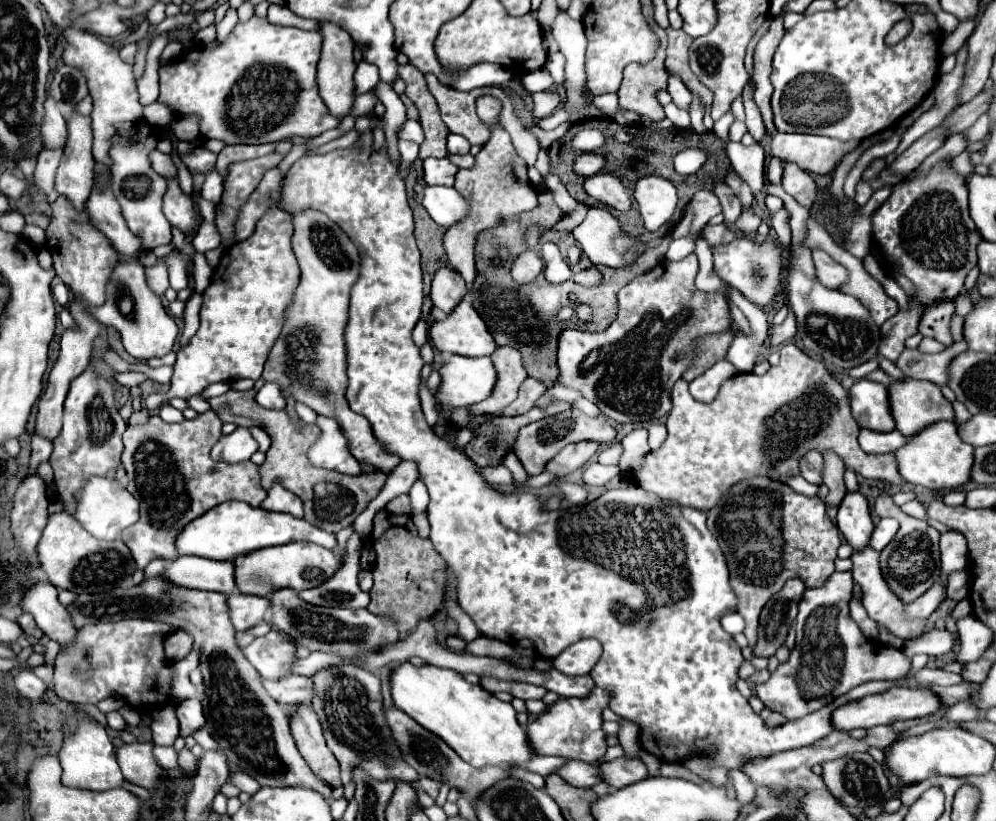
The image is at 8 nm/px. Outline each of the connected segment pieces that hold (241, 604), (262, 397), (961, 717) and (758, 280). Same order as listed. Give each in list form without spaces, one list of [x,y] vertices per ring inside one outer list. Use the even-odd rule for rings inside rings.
[[[233,593],[229,595],[229,613],[231,621],[237,631],[247,631],[261,623],[265,619],[267,609],[271,607],[271,601],[265,597],[255,597],[255,595],[241,595]]]
[[[266,383],[258,392],[256,401],[268,409],[282,409],[286,406],[277,383]]]
[[[969,700],[959,702],[950,707],[944,718],[950,722],[967,722],[976,719],[980,712],[974,708]]]
[[[735,237],[729,245],[713,247],[713,271],[725,283],[741,291],[751,303],[765,307],[775,299],[781,283],[781,249],[775,243],[757,243],[755,237]]]

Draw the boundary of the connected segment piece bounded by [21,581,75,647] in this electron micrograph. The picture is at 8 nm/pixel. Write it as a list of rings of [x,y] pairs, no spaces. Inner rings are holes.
[[[39,581],[25,589],[21,599],[21,609],[35,617],[37,627],[53,641],[59,641],[65,647],[75,633],[73,623],[69,621],[67,609],[57,601],[57,589],[47,583]]]

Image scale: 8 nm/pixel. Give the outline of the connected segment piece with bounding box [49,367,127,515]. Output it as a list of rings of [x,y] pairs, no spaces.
[[[87,367],[71,383],[69,395],[65,399],[63,431],[53,441],[53,453],[49,457],[57,495],[63,501],[65,511],[69,515],[75,515],[77,503],[79,503],[75,495],[83,489],[83,485],[91,477],[105,477],[107,471],[117,469],[121,465],[121,453],[123,453],[121,435],[125,427],[127,423],[117,413],[117,407],[113,401],[111,381],[105,377],[97,377],[93,373],[93,367]]]

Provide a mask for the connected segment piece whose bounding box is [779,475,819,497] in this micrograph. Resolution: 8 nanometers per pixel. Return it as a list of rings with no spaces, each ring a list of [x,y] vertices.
[[[801,475],[782,477],[779,480],[791,487],[797,493],[804,494],[810,497],[817,496],[819,486],[809,483],[803,477],[801,477]]]

